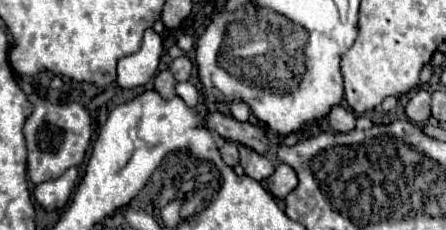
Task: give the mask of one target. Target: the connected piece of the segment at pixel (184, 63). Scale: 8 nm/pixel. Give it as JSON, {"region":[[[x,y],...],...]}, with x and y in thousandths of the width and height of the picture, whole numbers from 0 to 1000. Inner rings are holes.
{"region":[[[417,243],[395,252],[395,261],[386,270],[386,287],[381,287],[381,313],[390,313],[390,339],[395,339],[399,357],[422,348],[422,339],[426,339],[426,313],[430,313],[430,270],[426,270],[426,252],[417,252]]]}

